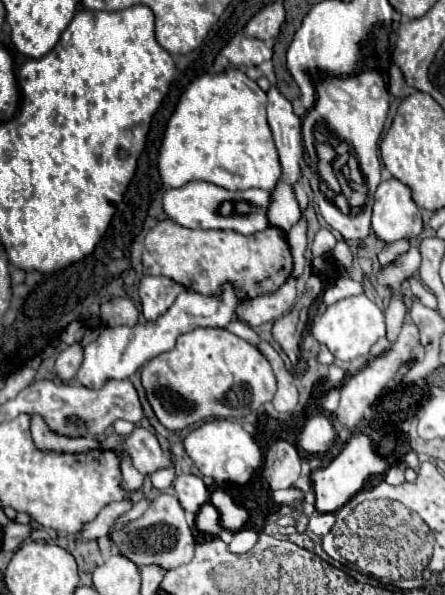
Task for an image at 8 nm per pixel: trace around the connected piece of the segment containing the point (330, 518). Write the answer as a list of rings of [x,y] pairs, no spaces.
[[[319,513],[319,515],[309,519],[309,527],[307,529],[311,533],[315,533],[315,535],[327,535],[329,529],[333,527],[333,523],[335,523],[335,515],[333,513]]]

